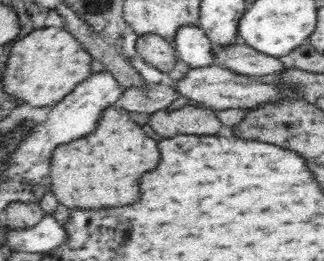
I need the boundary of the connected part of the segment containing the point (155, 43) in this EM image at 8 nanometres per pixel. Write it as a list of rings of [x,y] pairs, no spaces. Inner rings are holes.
[[[143,35],[137,39],[136,53],[143,55],[144,62],[168,73],[179,60],[175,46],[159,35]]]

